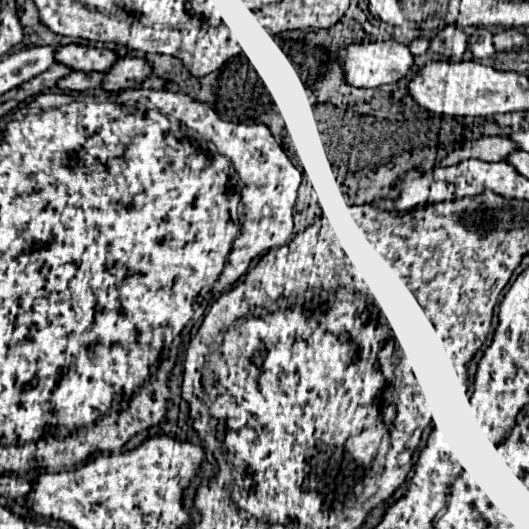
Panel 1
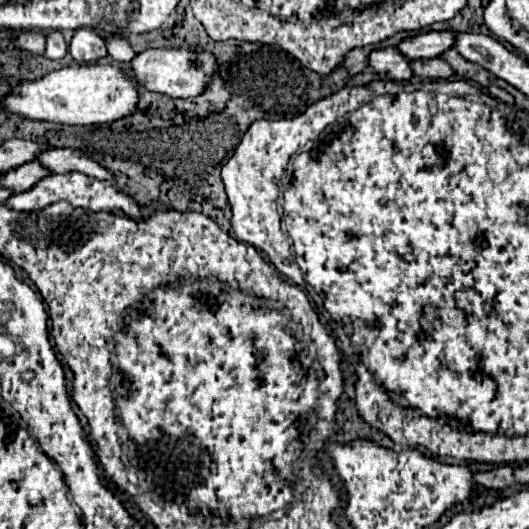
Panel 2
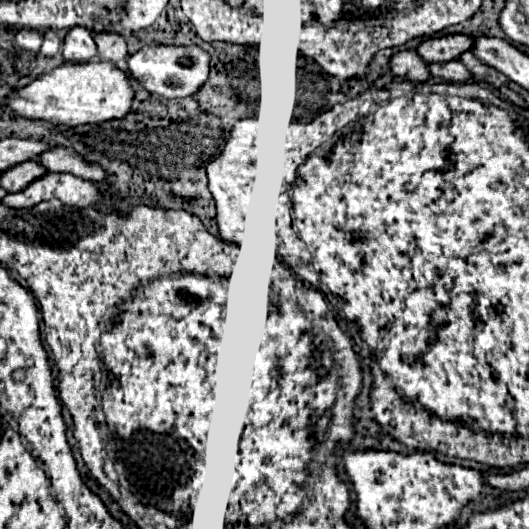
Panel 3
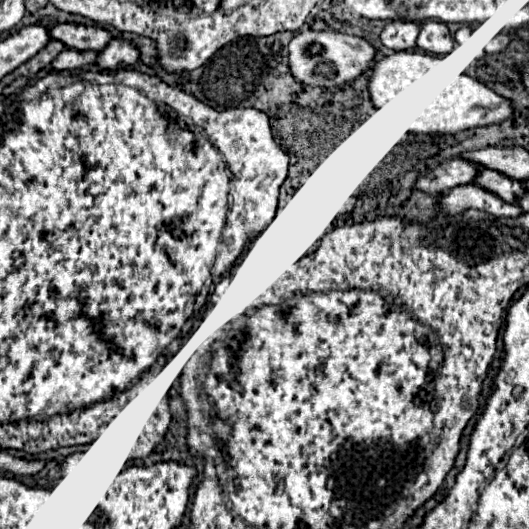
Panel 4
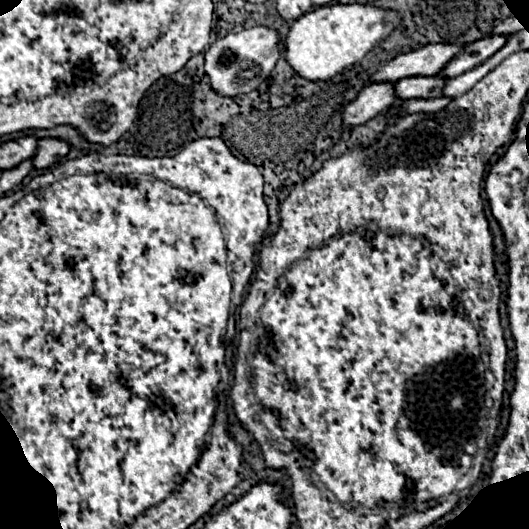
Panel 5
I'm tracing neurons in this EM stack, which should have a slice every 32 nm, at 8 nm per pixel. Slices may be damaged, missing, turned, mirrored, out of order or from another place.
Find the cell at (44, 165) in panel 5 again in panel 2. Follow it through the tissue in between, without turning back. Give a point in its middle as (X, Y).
(388, 64)

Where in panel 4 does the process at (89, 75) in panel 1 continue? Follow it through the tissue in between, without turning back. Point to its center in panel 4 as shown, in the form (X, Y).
(70, 59)

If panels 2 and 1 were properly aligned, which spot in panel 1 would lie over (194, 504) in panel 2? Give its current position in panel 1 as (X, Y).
(315, 516)

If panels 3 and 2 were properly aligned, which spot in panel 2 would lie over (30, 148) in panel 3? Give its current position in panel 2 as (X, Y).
(39, 149)

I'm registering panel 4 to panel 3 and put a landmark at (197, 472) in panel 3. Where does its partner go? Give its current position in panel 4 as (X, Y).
(322, 479)

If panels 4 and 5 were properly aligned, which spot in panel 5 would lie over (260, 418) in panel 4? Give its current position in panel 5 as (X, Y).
(322, 401)

